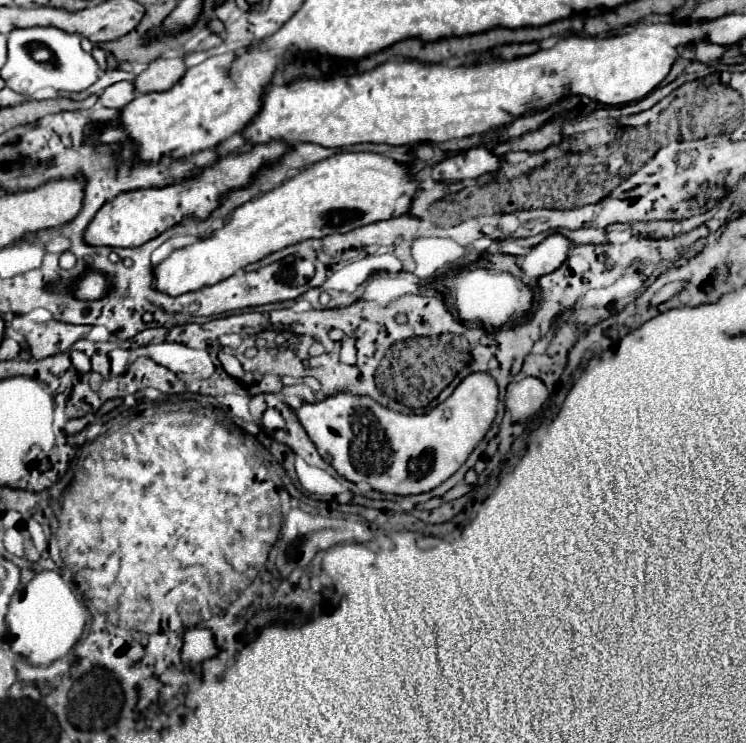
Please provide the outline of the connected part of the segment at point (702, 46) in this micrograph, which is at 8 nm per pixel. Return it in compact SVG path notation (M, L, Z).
M697 42L695 50L693 50L695 52L693 62L697 62L697 64L713 64L727 50L729 50L729 46L717 46L717 44L711 44L711 42Z

